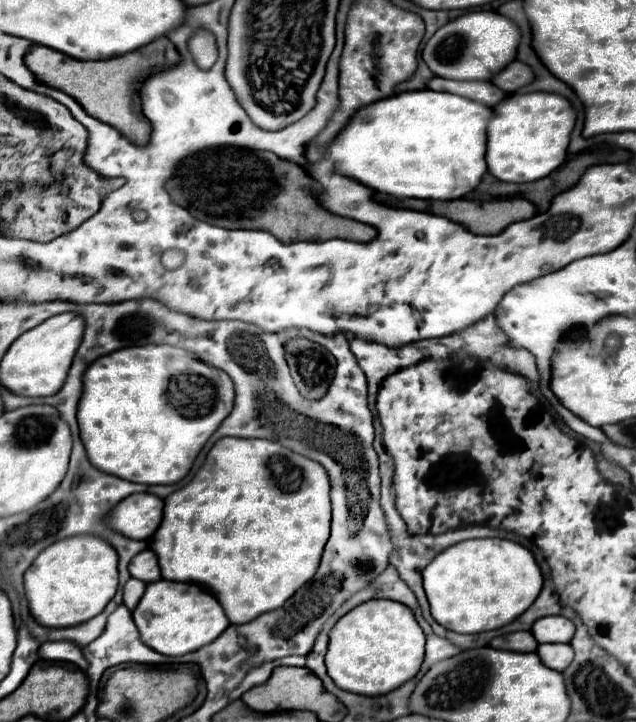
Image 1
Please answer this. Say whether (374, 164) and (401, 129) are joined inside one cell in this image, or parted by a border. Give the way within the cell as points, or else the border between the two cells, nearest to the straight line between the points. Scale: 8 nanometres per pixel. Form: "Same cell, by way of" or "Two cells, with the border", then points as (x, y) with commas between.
Same cell, by way of (384, 163)

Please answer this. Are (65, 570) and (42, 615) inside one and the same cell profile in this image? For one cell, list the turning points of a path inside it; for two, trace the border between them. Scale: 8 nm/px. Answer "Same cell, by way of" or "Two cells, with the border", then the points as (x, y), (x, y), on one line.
Same cell, by way of (44, 586)

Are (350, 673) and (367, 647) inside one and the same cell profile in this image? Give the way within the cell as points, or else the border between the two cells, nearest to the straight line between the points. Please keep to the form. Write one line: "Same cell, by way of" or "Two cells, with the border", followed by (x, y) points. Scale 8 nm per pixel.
Same cell, by way of (353, 658)

